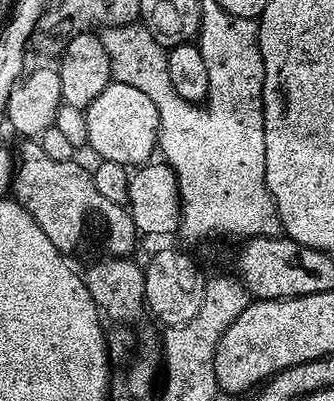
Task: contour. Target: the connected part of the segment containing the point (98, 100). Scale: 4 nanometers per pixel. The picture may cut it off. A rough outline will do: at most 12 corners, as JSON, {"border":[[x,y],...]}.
{"border":[[115,81],[90,101],[87,146],[132,169],[160,142],[158,109]]}

